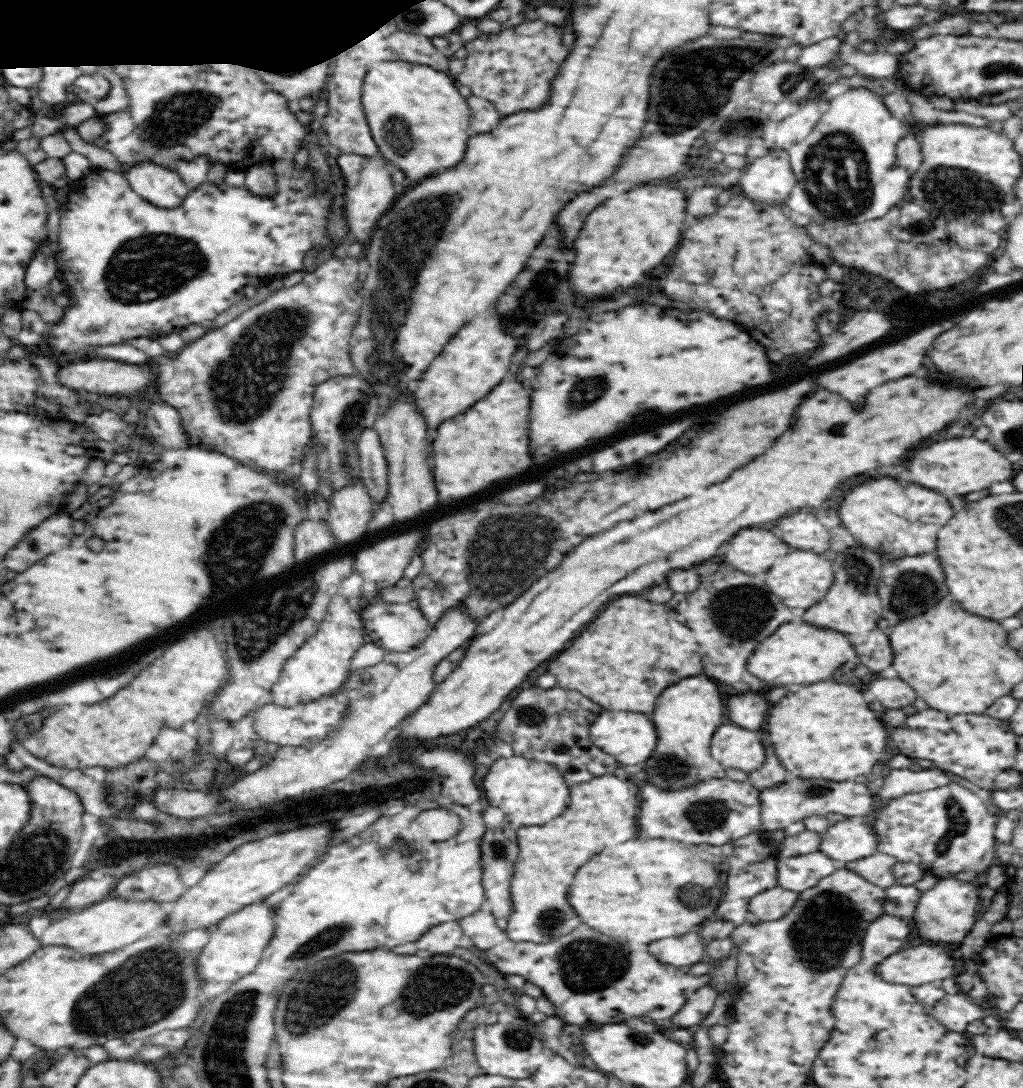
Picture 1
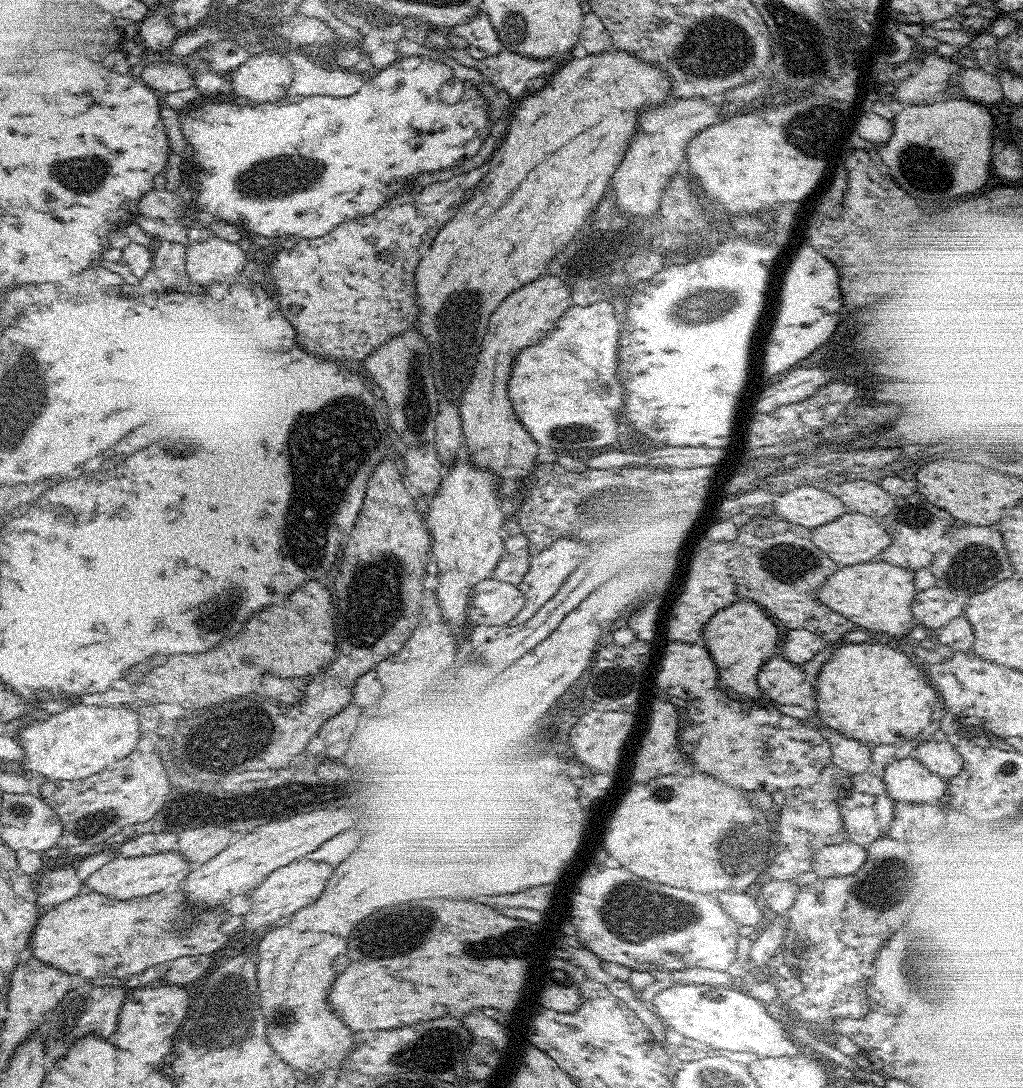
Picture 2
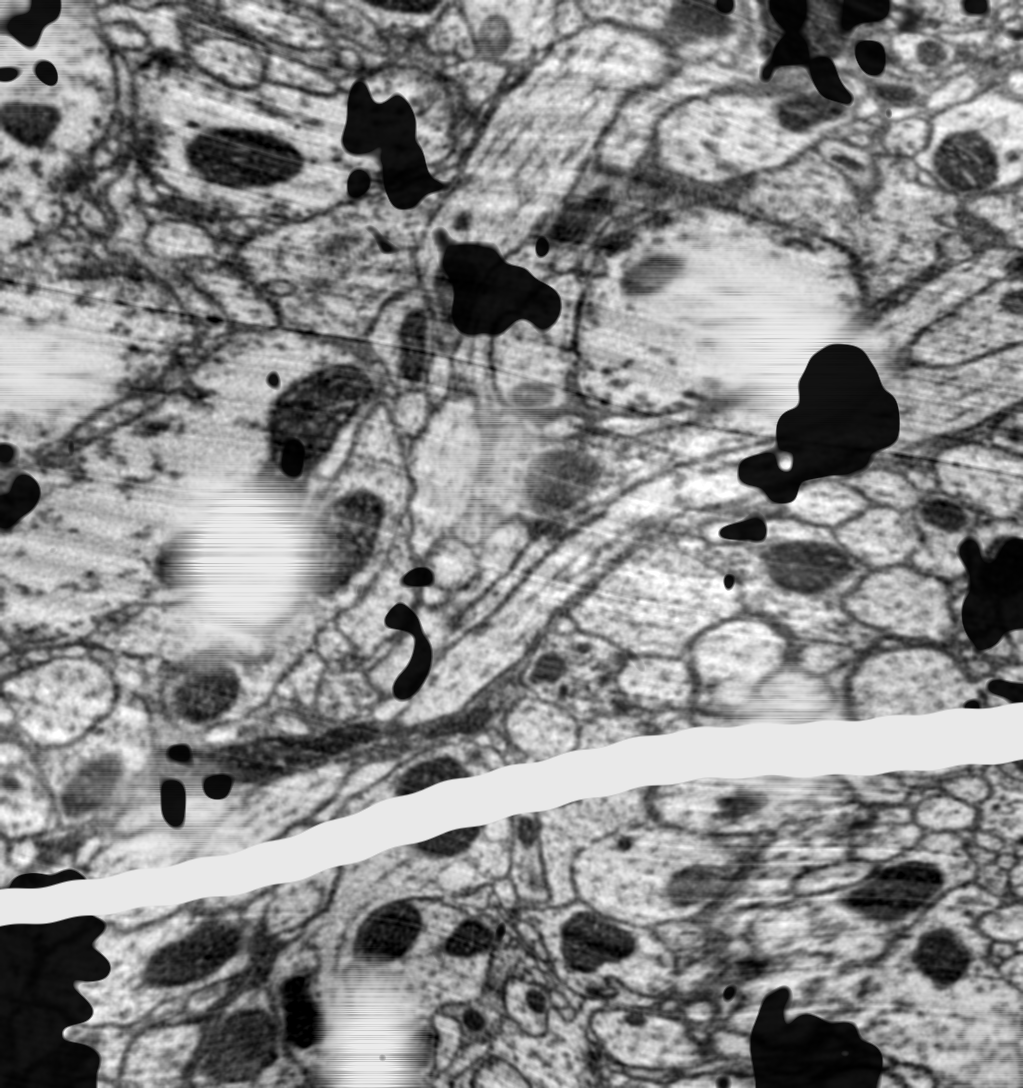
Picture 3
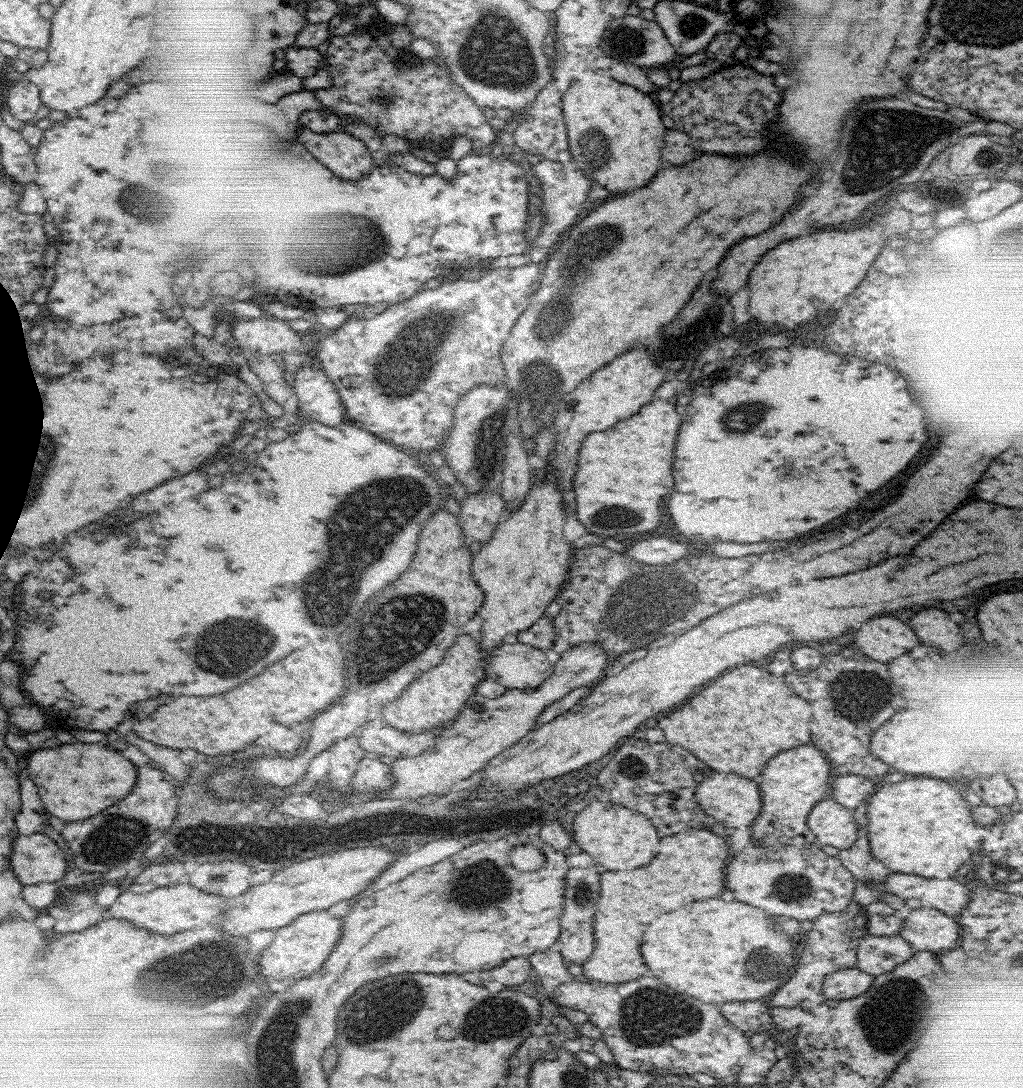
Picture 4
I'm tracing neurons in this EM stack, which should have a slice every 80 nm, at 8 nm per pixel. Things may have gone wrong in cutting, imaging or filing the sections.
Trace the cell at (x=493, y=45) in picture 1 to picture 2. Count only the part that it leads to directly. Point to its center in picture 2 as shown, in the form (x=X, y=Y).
(x=698, y=23)

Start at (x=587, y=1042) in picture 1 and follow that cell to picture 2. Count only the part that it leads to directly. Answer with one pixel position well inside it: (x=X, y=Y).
(x=728, y=1020)

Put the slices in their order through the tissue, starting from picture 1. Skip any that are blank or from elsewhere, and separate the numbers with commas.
1, 4, 3, 2

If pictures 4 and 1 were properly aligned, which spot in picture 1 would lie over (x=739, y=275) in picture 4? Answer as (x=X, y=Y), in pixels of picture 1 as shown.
(x=565, y=240)

